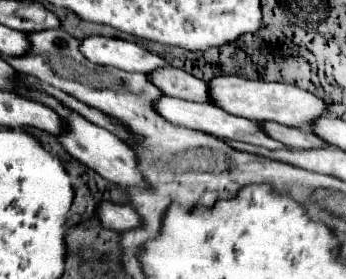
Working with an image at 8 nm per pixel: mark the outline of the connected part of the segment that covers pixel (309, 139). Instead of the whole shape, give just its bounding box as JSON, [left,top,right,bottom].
[263,123,327,149]

